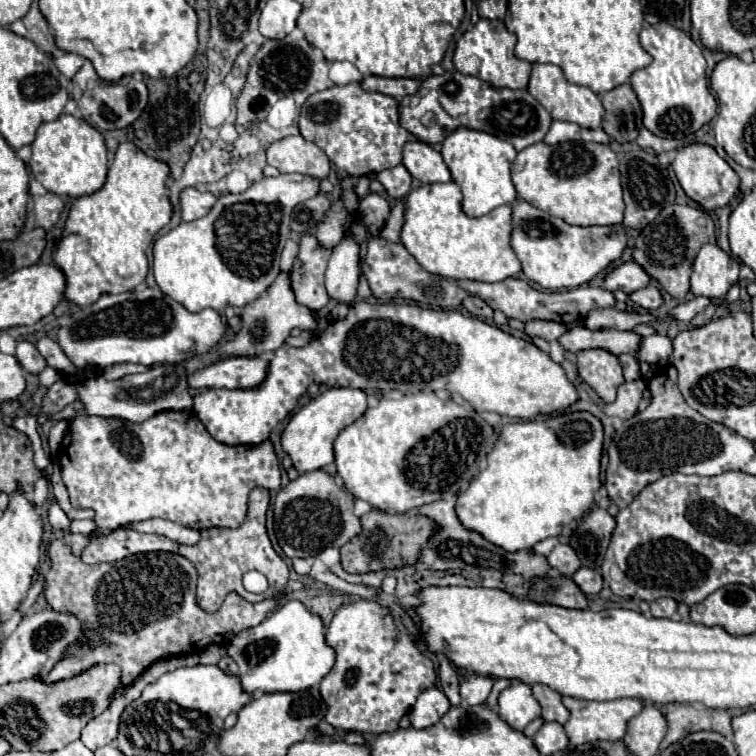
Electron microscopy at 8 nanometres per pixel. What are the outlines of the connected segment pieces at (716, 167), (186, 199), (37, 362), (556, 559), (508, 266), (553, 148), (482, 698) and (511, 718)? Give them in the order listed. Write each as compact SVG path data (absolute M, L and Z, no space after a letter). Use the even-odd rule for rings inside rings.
M689 143L685 147L679 147L677 157L675 157L671 167L673 167L683 191L687 193L687 197L691 197L703 209L709 211L715 207L723 207L735 199L735 193L739 189L739 177L729 167L729 163L717 155L717 151L711 145Z
M193 187L181 191L181 217L183 221L195 221L205 217L215 205L217 197L211 193L201 193Z
M19 341L17 343L17 361L21 363L21 367L25 371L29 371L33 375L39 375L47 367L47 361L43 359L43 355L29 341Z
M559 543L549 555L547 555L547 561L551 567L555 567L557 571L561 571L563 575L573 575L579 567L581 567L581 561L577 557L577 553L573 551L571 545L565 545L565 543Z
M451 183L421 185L407 195L405 225L401 243L429 273L449 279L475 279L495 283L515 277L521 271L521 261L511 247L513 207L503 205L475 219L463 211L461 187Z
M567 141L559 145L535 143L519 151L511 165L511 179L517 195L533 207L561 217L571 225L613 225L623 221L623 191L619 159L609 145Z
M471 675L463 685L461 685L461 697L469 705L479 705L485 703L493 687L493 679L481 677L481 675Z
M513 681L511 687L501 691L499 695L499 715L511 727L523 731L527 723L531 723L535 717L541 715L541 705L533 697L531 687L527 683Z

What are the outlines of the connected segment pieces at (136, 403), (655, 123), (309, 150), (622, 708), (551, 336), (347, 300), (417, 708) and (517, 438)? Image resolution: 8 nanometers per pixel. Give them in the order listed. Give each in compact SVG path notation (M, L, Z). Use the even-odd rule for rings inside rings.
M157 365L143 373L125 375L117 381L107 381L103 375L95 375L77 383L77 401L83 403L85 415L119 417L133 423L141 423L159 411L183 411L193 407L193 399L187 387L187 375L183 365Z
M659 21L655 25L647 23L641 29L641 45L653 57L647 67L631 75L633 91L643 107L643 125L659 137L681 139L711 121L717 113L717 101L707 87L705 57L691 35L667 21Z
M301 135L285 137L273 143L267 149L267 163L277 167L281 173L305 173L319 179L325 179L331 169L327 155Z
M563 697L563 705L569 709L571 717L565 723L565 731L573 745L589 743L589 741L621 741L627 733L627 723L635 717L643 707L645 701L641 699L613 699L613 701L585 701L575 697Z
M535 319L535 321L529 321L525 325L525 333L529 337L543 337L545 341L557 341L563 333L567 331L567 327L563 323L555 323L555 321L541 321L541 319Z
M345 237L333 247L327 271L325 287L335 303L351 305L357 297L359 285L359 245Z
M431 687L427 691L423 691L417 697L417 703L413 705L409 719L411 719L411 727L415 729L427 729L433 723L437 723L441 719L441 715L445 715L449 711L451 703L445 697L445 693L437 687Z
M561 413L543 421L523 421L505 425L499 433L499 441L487 455L487 469L479 473L465 493L457 499L457 517L461 523L497 543L505 551L531 549L535 543L555 537L561 529L581 519L593 505L593 495L601 487L601 455L603 455L603 425L587 413Z

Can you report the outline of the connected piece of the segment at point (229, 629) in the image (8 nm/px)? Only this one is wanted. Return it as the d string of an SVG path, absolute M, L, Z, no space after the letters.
M53 539L53 543L49 545L49 557L51 557L53 565L45 577L45 591L43 591L47 603L55 611L75 613L85 623L87 629L93 629L99 635L103 635L111 643L111 647L95 647L93 651L85 651L85 647L79 647L79 645L69 647L69 655L65 655L65 659L61 659L61 663L57 663L57 667L53 667L53 671L47 675L47 683L55 683L55 681L73 677L73 675L89 669L91 665L115 663L121 667L121 671L123 671L121 683L123 683L123 687L127 687L147 667L151 667L159 659L175 657L177 653L179 655L201 653L201 649L209 643L227 645L243 629L259 625L277 607L277 603L283 601L283 595L281 595L277 599L267 599L261 603L249 603L249 601L241 599L237 593L229 593L225 597L223 605L219 607L219 611L207 613L199 607L197 595L195 595L197 569L193 567L193 563L189 559L185 559L179 553L165 553L165 551L139 553L139 555L125 557L117 563L87 565L71 551L71 547L63 539Z

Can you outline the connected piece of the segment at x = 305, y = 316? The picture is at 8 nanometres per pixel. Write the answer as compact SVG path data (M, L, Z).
M279 273L279 277L275 279L275 283L269 287L269 291L265 291L265 295L261 295L261 299L257 299L253 305L245 307L243 311L243 327L241 331L235 335L233 341L229 343L221 343L219 349L223 353L223 357L231 357L231 355L259 355L265 349L279 349L285 339L289 337L291 329L307 329L313 331L317 327L317 321L313 317L313 313L307 307L297 305L293 291L289 287L289 273Z

